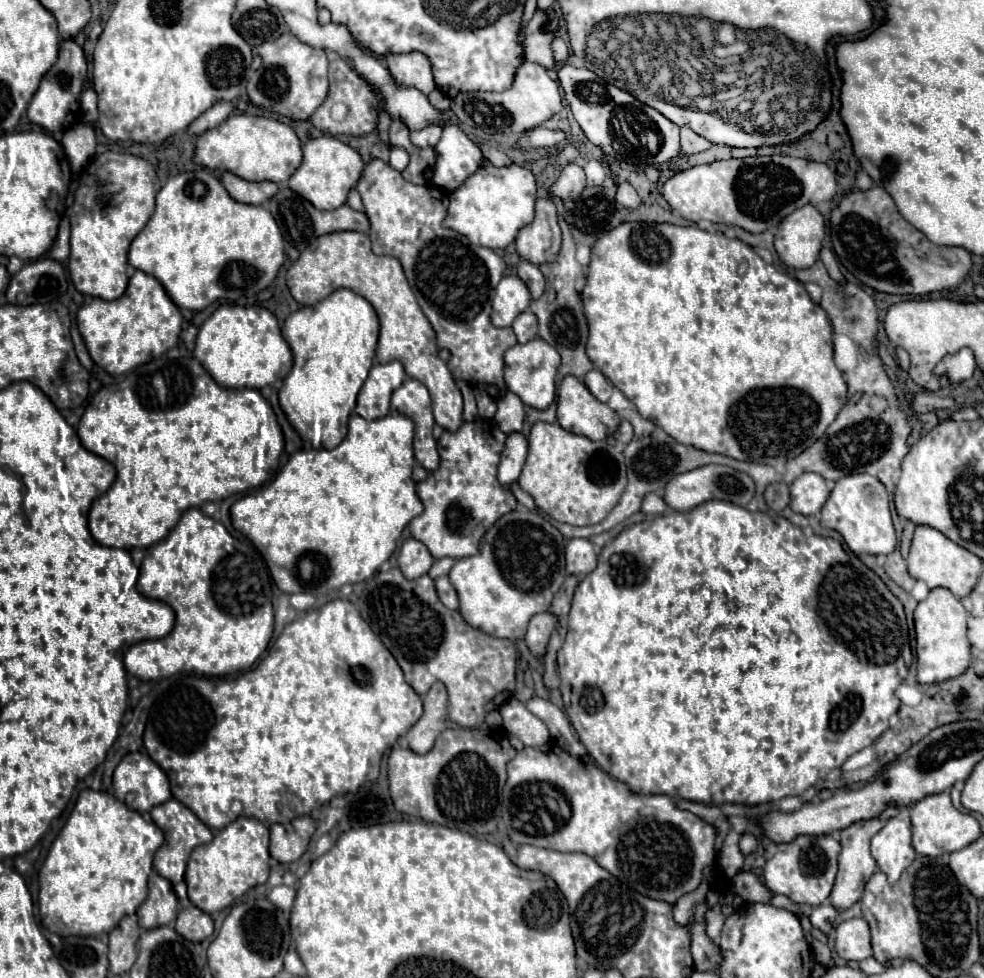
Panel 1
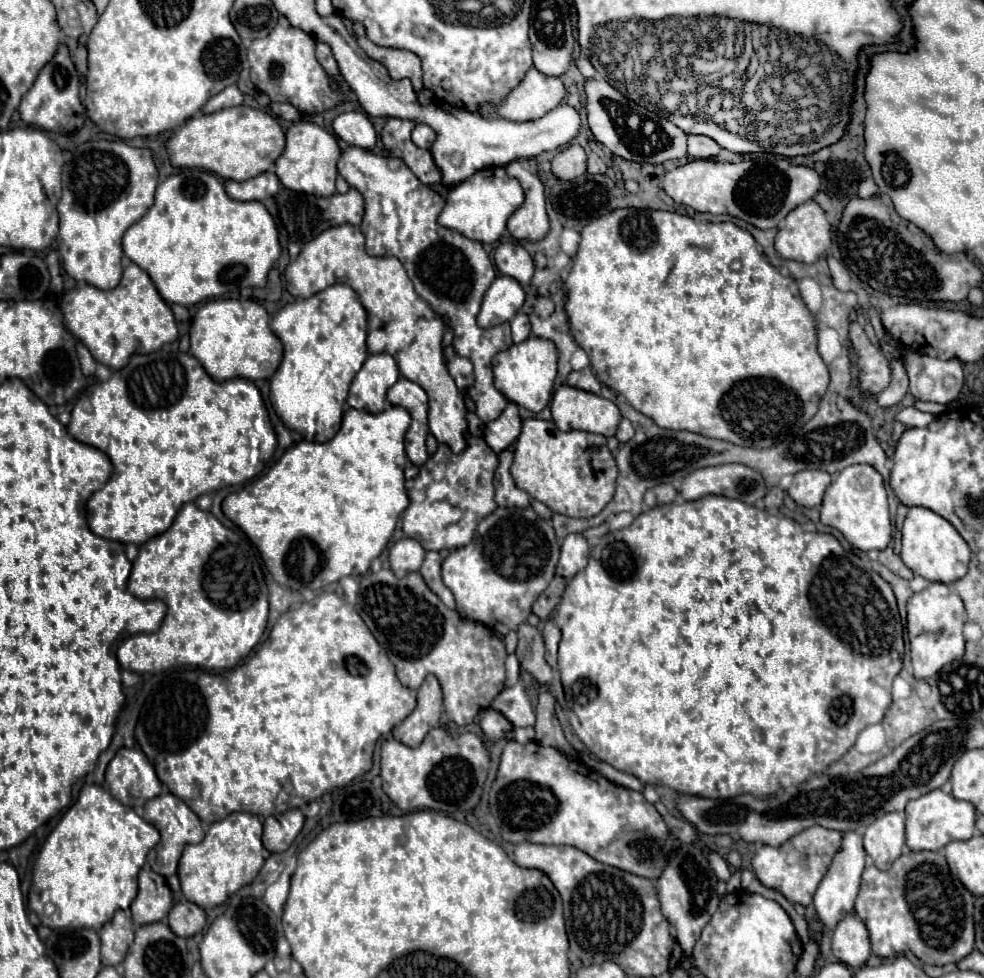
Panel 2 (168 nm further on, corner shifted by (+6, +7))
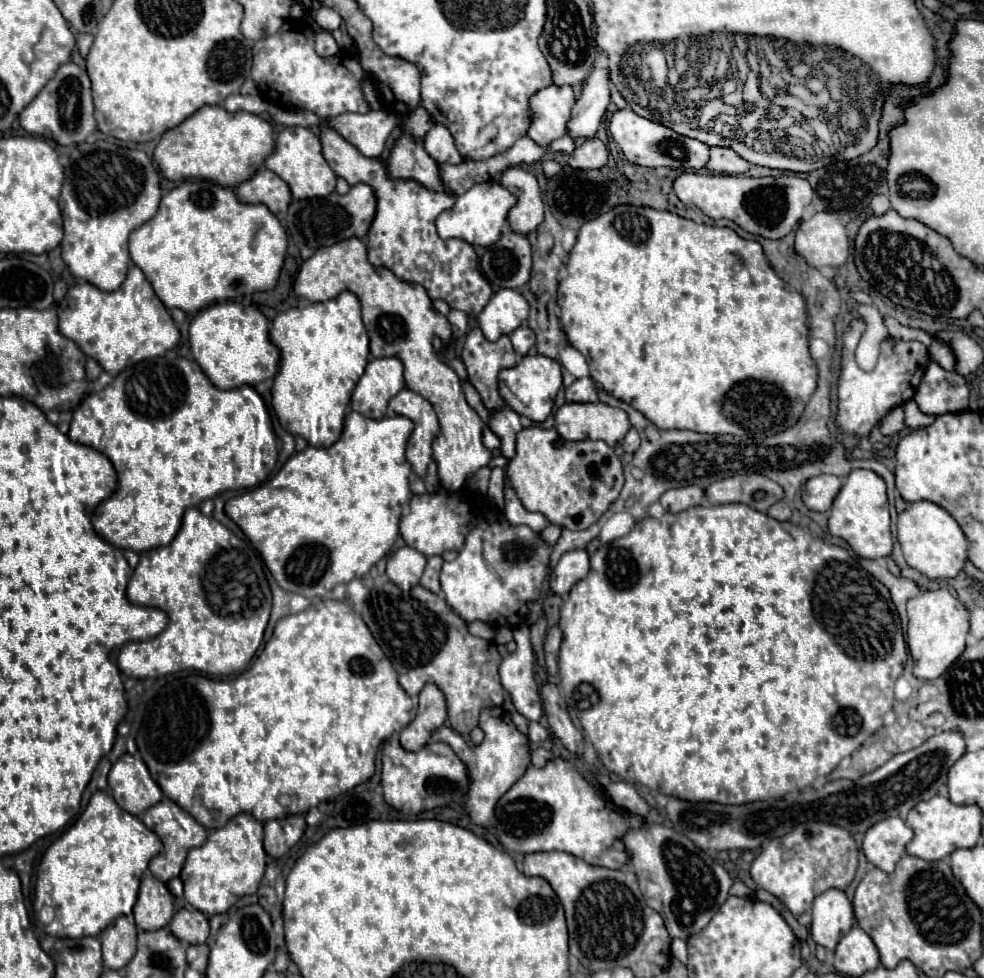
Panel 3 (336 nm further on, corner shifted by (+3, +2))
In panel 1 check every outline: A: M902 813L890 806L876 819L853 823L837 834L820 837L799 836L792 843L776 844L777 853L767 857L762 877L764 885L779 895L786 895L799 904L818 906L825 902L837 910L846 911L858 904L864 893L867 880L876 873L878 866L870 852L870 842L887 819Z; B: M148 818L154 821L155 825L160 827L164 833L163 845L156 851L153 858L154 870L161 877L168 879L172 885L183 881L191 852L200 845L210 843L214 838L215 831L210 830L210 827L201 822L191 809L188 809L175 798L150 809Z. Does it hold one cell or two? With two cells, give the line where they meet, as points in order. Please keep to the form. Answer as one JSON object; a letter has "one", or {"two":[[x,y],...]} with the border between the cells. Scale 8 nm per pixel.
{"A":{"two":[[837,834],[841,848],[837,856],[837,871],[828,895],[828,901]]},"B":"one"}

